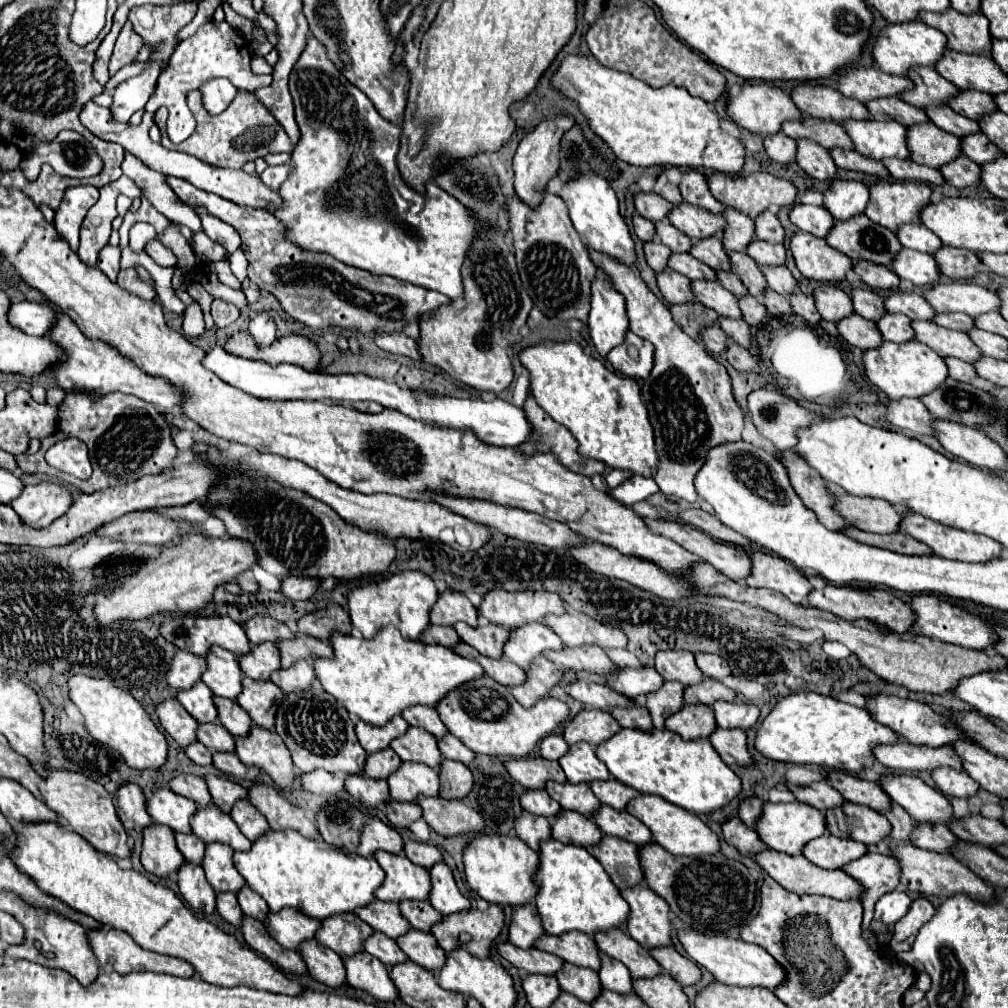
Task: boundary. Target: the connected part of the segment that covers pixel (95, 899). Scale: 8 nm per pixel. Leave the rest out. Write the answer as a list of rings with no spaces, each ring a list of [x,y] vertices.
[[[54,822],[24,824],[16,830],[18,840],[14,852],[10,852],[20,872],[32,876],[32,880],[50,896],[70,904],[70,908],[92,916],[94,920],[128,932],[136,944],[186,960],[194,966],[204,982],[218,986],[248,986],[256,990],[280,992],[296,996],[302,986],[288,978],[264,956],[240,944],[234,936],[218,930],[214,924],[198,918],[170,888],[150,882],[136,870],[120,868],[114,858],[106,858],[82,836],[70,828],[62,828]]]

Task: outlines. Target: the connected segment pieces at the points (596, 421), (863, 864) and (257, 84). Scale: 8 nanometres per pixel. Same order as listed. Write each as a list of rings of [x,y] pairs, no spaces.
[[[546,340],[540,346],[522,350],[520,362],[532,374],[530,390],[538,406],[572,432],[578,440],[576,452],[580,452],[580,456],[646,478],[658,472],[654,432],[636,380],[614,374],[600,360],[586,356],[576,342],[554,344]]]
[[[866,854],[858,860],[852,860],[842,868],[852,878],[856,878],[864,886],[862,896],[863,906],[863,937],[870,945],[876,945],[870,922],[874,916],[874,904],[882,894],[888,894],[896,890],[900,884],[900,860],[896,856],[884,856],[884,854]]]
[[[206,22],[198,28],[198,32],[186,40],[182,40],[176,46],[176,52],[170,58],[170,68],[160,74],[154,98],[160,98],[160,104],[180,104],[180,120],[190,120],[188,106],[184,102],[186,94],[190,90],[198,90],[200,84],[212,80],[212,78],[228,78],[238,90],[256,90],[262,86],[268,86],[272,82],[272,76],[258,76],[250,68],[252,56],[248,48],[248,40],[234,30],[228,22]]]

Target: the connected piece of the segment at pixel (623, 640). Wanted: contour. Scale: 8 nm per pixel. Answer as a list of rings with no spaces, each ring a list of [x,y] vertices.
[[[546,616],[544,624],[550,626],[566,646],[599,646],[604,651],[628,646],[628,638],[624,636],[624,632],[612,626],[604,626],[588,616]]]

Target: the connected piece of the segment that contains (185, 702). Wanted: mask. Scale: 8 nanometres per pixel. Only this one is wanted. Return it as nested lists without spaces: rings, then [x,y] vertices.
[[[196,682],[190,690],[178,692],[178,702],[198,720],[198,722],[216,722],[216,704],[214,694],[204,682]]]

